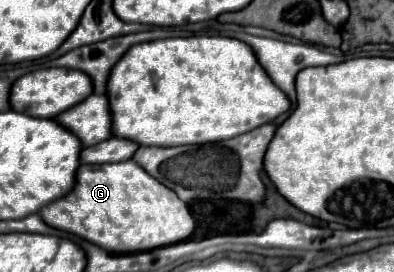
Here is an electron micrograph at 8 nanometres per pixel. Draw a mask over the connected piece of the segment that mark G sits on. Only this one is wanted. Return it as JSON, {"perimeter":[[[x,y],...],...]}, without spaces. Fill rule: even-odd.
{"perimeter":[[[134,161],[80,165],[72,193],[40,209],[40,217],[44,217],[54,229],[92,241],[94,245],[118,255],[146,251],[136,247],[156,249],[160,245],[184,241],[196,227],[186,203],[180,201],[174,191],[144,173]]]}

